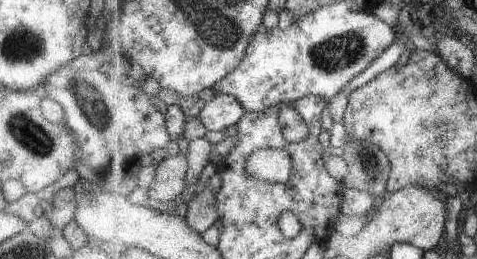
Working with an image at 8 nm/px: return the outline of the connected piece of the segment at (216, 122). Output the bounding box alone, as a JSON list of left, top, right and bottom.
[198,94,248,131]

